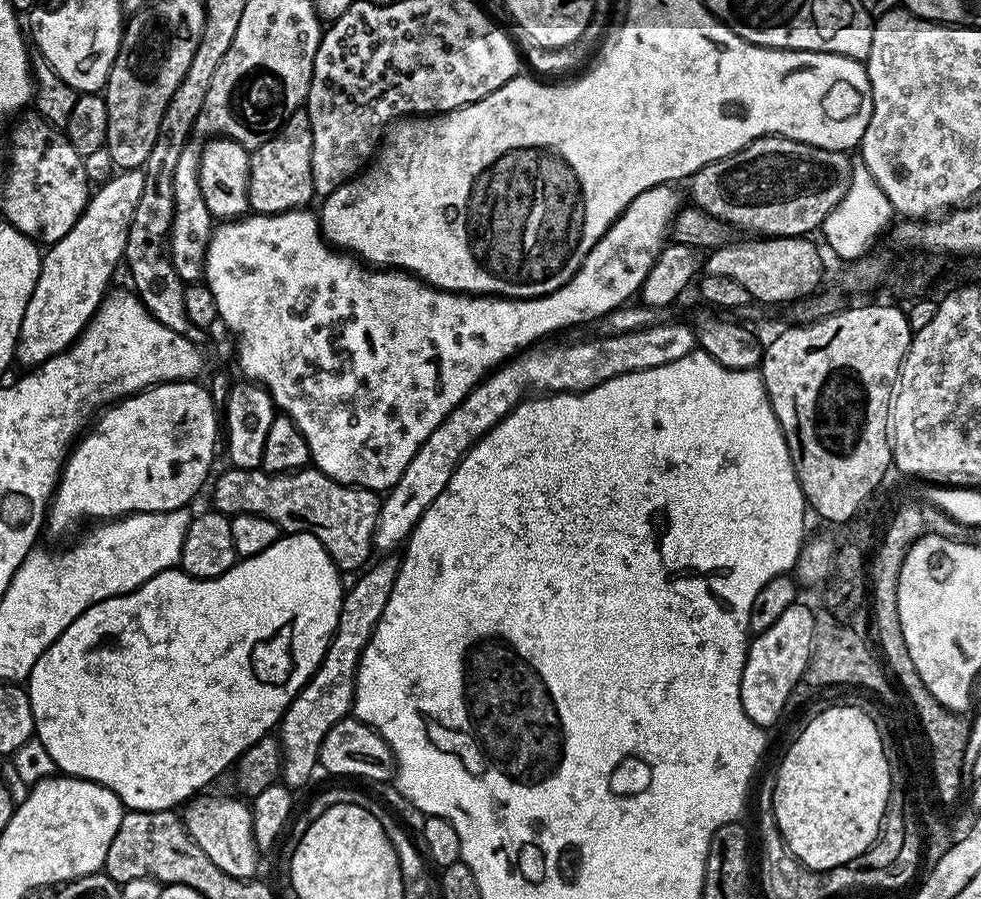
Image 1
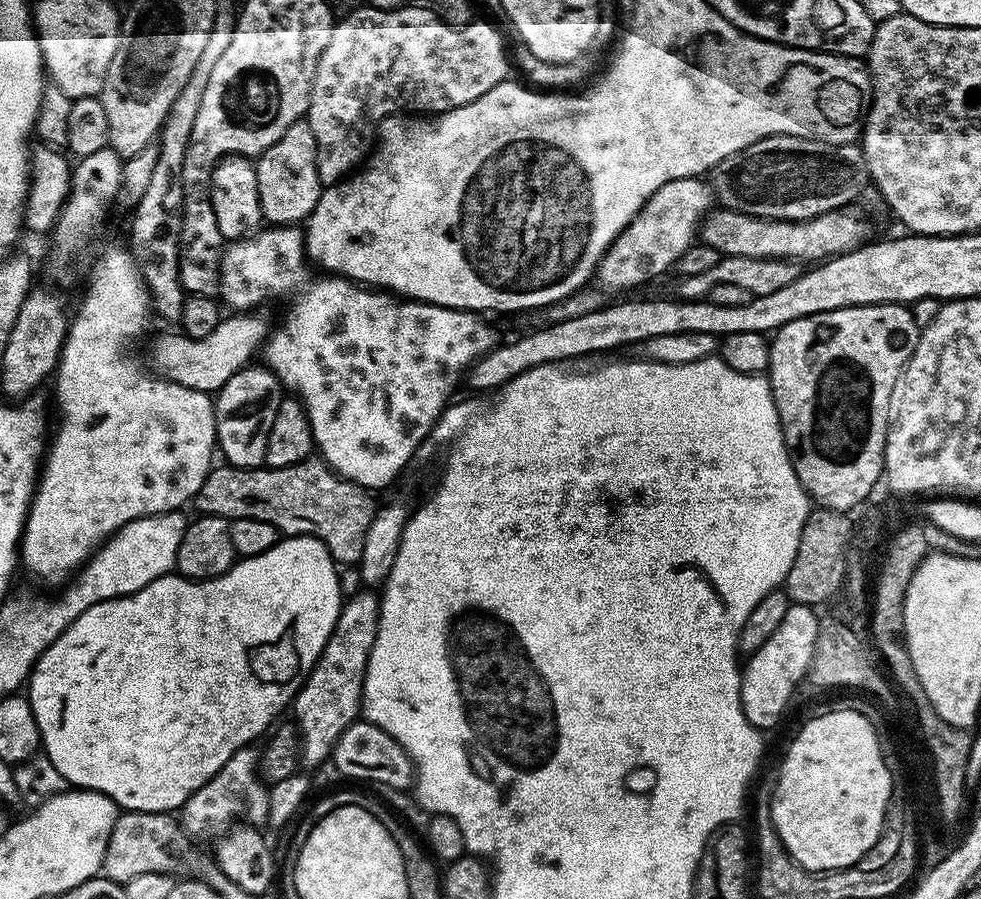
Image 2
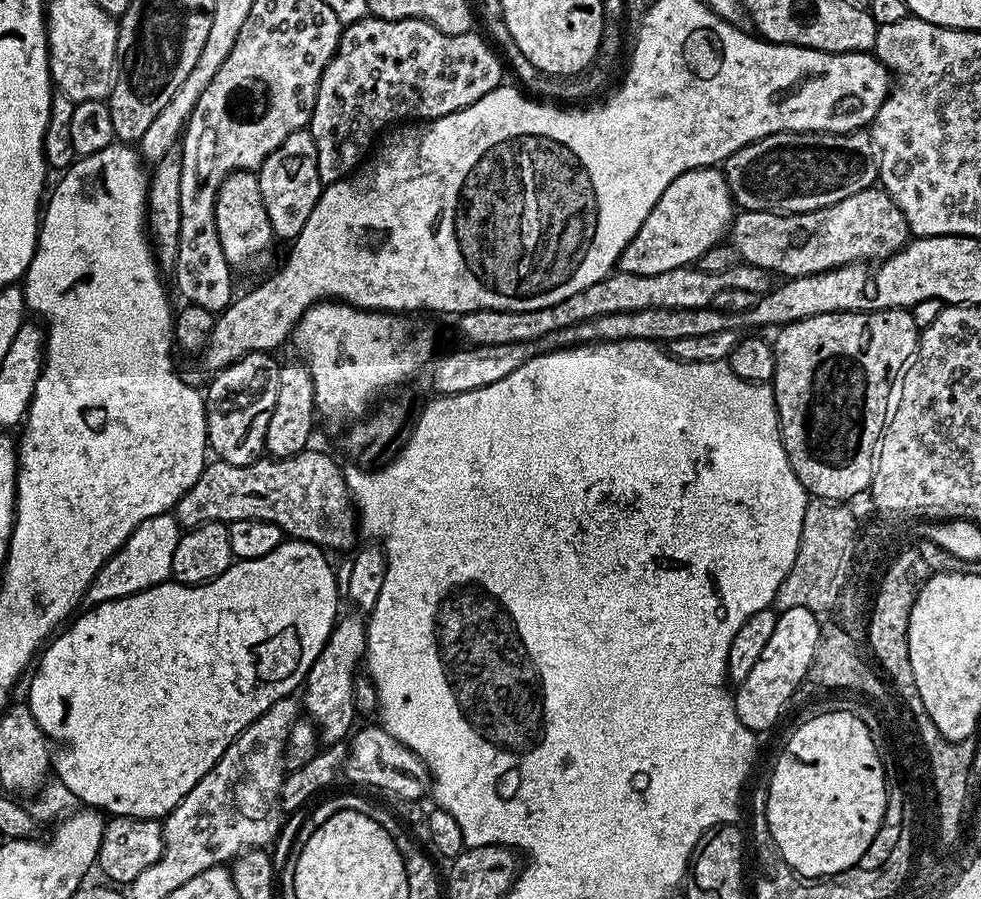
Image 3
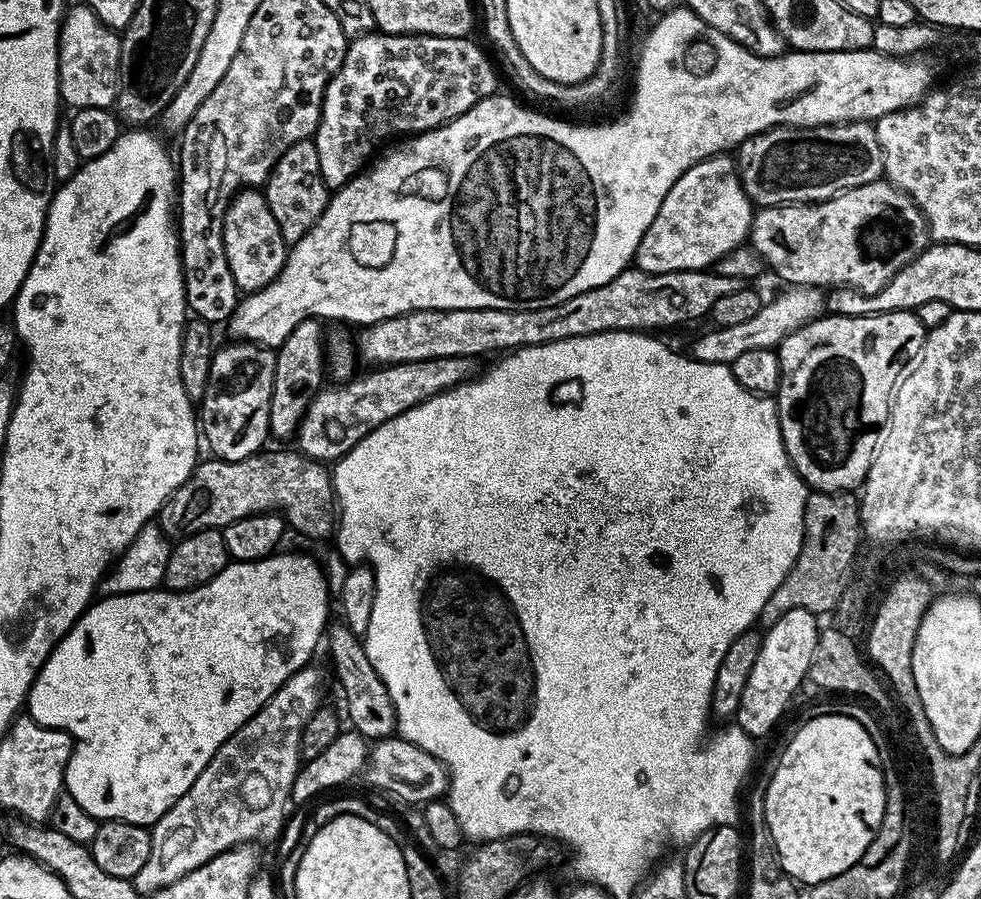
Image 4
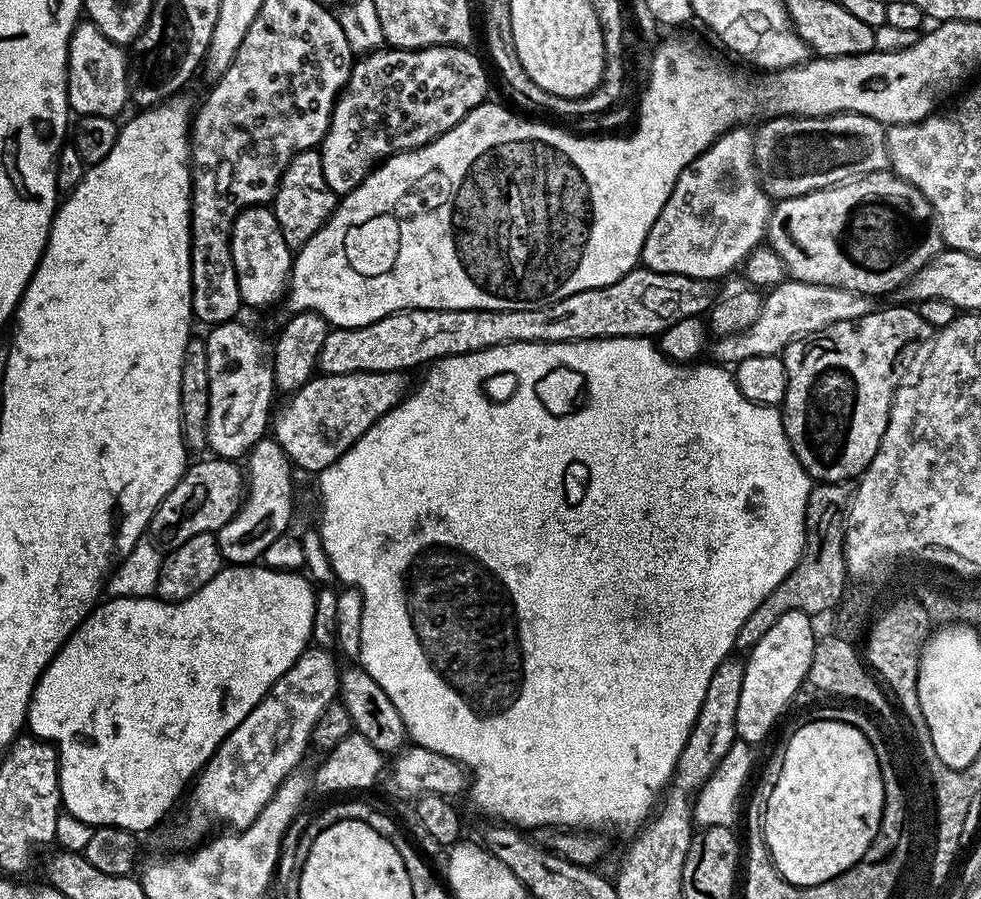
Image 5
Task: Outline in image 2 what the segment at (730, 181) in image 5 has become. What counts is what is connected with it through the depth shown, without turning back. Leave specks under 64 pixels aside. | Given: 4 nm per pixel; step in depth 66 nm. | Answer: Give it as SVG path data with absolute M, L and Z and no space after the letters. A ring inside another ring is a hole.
M691 176L666 182L666 186L662 186L642 206L642 210L629 222L628 227L620 231L618 238L614 238L614 242L600 259L600 265L594 273L595 279L600 279L599 287L605 293L624 294L627 293L624 292L627 288L636 288L639 284L662 275L667 268L671 269L697 239L698 226L704 223L704 217L713 208L711 187L703 179Z

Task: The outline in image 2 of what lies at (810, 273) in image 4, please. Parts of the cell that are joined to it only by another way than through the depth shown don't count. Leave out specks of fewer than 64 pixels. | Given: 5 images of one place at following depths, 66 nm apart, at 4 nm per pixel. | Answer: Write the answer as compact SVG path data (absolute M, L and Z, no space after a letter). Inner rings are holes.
M717 207L704 217L704 223L699 225L699 243L706 246L714 246L721 257L738 256L740 258L766 258L767 260L812 260L808 262L823 262L832 259L833 256L841 256L843 252L852 252L859 248L868 228L852 213L852 210L837 210L816 216L812 220L767 220L757 216L747 216L741 212L735 212L729 208Z

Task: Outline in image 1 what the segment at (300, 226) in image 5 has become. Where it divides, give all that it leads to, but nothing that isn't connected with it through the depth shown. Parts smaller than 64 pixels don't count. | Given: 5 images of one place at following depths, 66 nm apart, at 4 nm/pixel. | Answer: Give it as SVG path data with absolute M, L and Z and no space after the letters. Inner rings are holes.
M307 111L290 114L290 118L266 142L251 149L250 178L248 179L248 206L253 213L272 216L276 212L293 212L296 208L311 205L314 200L312 187L312 127Z

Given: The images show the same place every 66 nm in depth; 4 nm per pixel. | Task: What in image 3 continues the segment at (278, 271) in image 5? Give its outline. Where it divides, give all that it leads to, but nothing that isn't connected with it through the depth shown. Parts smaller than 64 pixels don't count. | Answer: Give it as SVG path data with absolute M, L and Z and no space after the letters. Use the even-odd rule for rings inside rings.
M232 172L222 182L216 195L216 225L222 254L226 254L233 269L252 268L263 262L274 237L270 214L266 214L266 202L262 202L262 190L258 190L256 172Z

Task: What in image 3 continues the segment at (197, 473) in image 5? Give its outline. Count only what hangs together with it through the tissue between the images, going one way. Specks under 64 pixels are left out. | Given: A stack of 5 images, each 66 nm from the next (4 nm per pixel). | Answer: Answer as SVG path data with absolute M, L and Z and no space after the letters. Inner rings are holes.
M305 450L285 460L261 458L246 466L234 466L224 460L205 463L198 482L194 482L194 486L190 486L190 490L186 490L176 503L176 521L181 529L187 530L206 522L229 525L239 520L261 520L278 526L285 537L319 544L325 550L337 548L344 552L347 548L355 549L358 544L358 513L352 493L344 481L341 465L336 465L324 452L312 451Z

